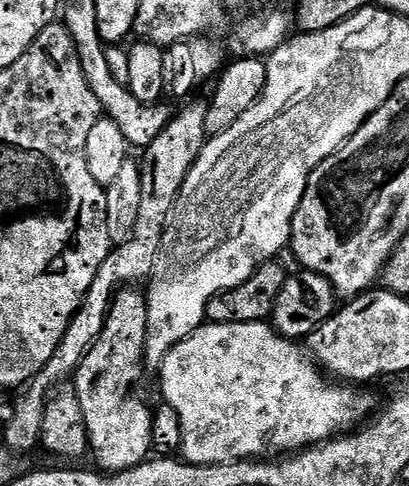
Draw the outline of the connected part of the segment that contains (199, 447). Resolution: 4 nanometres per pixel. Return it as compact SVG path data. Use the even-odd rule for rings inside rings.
M205 322L190 337L170 349L158 374L163 402L169 403L177 411L178 421L182 421L185 463L214 465L239 459L260 461L265 457L283 457L351 432L354 425L373 414L370 396L363 395L360 392L363 390L355 386L333 381L299 342L279 335L267 322Z

